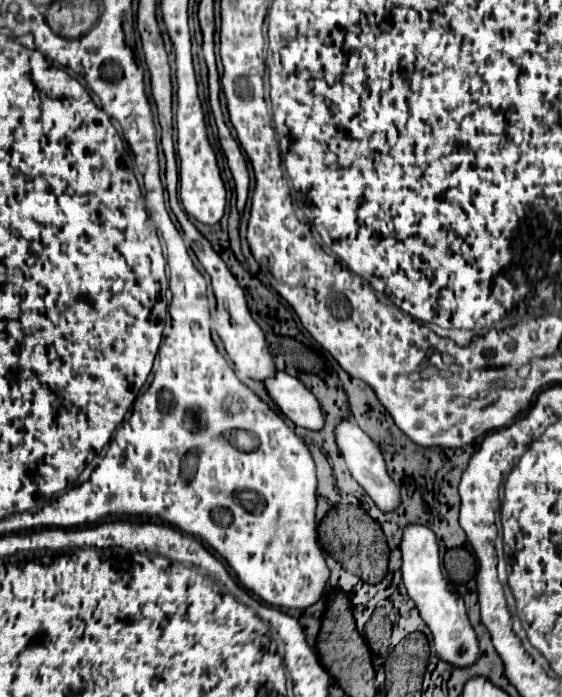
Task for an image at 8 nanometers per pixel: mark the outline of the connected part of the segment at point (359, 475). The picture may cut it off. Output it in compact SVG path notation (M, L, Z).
M343 416L337 426L335 426L335 442L337 442L337 448L341 452L341 456L345 458L347 462L347 468L351 472L351 476L365 488L365 492L375 500L375 504L383 510L383 512L389 512L389 510L395 510L399 504L401 504L401 494L399 494L399 486L389 478L387 474L387 468L385 468L385 462L383 462L383 456L381 456L381 450L379 446L357 426L355 418L353 416Z

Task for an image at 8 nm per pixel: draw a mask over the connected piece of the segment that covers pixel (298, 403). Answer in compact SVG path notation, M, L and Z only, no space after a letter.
M277 370L275 376L263 380L263 386L277 408L295 424L309 430L319 430L323 426L323 412L315 396L287 372Z

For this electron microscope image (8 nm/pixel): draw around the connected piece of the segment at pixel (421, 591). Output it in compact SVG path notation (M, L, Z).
M407 524L403 528L403 538L401 538L399 550L403 554L403 566L401 566L403 584L407 588L409 598L415 602L421 618L425 620L425 624L433 632L437 656L453 666L457 666L457 664L471 666L479 656L477 638L475 638L475 632L469 624L463 598L459 598L449 588L449 582L443 576L441 558L439 558L439 544L437 544L433 530L429 530L427 526L421 526L421 524Z

